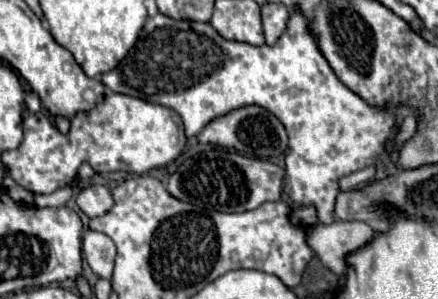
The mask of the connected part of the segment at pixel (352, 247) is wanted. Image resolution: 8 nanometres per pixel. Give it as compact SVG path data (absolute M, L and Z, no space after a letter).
M336 220L330 226L316 224L308 234L308 244L326 268L330 268L334 274L346 274L346 256L364 248L368 242L372 242L374 236L376 230L366 222Z

